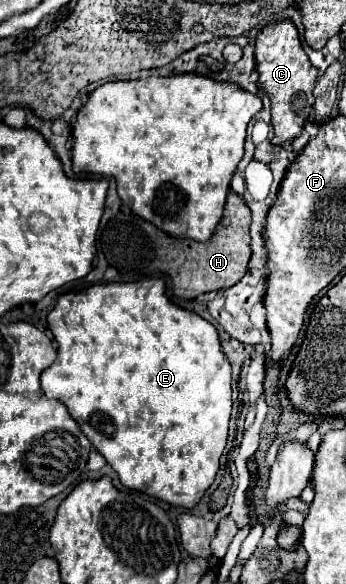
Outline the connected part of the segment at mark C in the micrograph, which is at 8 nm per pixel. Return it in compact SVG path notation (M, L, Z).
M280 19L264 27L256 37L256 69L260 73L258 87L270 97L272 103L272 143L282 145L288 139L294 139L302 133L308 113L314 105L314 85L318 79L318 69L310 63L308 55L302 49L300 35L296 25L290 19Z

